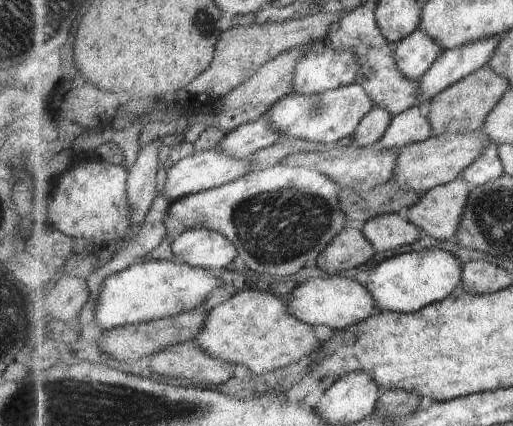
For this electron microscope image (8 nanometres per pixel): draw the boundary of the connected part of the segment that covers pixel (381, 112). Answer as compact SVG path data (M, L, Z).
M375 107L361 121L359 128L353 136L354 144L359 147L377 145L389 130L393 118L394 116L387 109Z

